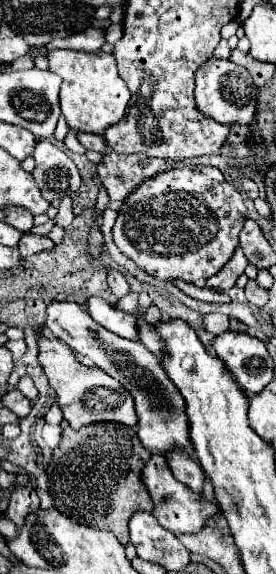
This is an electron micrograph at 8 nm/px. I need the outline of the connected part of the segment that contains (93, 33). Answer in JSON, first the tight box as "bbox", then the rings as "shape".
{"bbox":[46,28,104,52],"shape":[[[86,28],[86,32],[78,32],[68,38],[56,38],[50,44],[46,44],[48,50],[54,48],[70,48],[70,50],[86,50],[86,52],[98,52],[104,46],[104,30],[102,28]]]}

